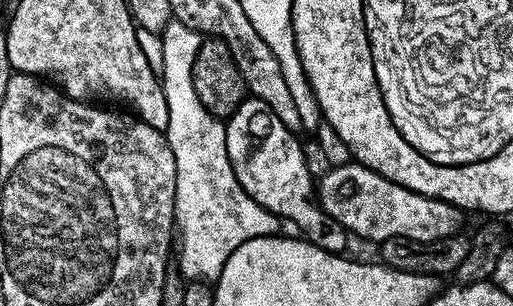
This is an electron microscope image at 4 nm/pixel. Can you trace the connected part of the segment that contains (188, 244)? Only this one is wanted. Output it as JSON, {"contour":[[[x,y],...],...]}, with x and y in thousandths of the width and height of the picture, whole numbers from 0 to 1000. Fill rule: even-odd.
{"contour":[[[341,62],[329,69],[310,124],[308,248],[320,281],[327,353],[324,444],[343,536],[339,735],[347,752],[347,827],[351,814],[347,889],[361,922],[417,925],[433,899],[441,846],[448,846],[472,794],[544,765],[550,722],[472,624],[441,493],[439,399],[402,363],[394,324],[386,324],[386,297],[378,297],[374,235],[392,131],[386,98]]]}

